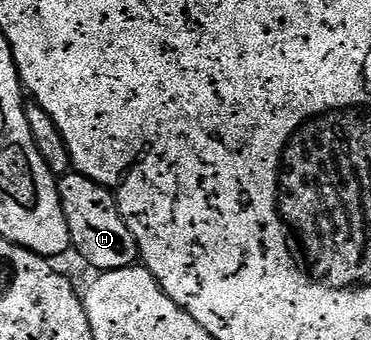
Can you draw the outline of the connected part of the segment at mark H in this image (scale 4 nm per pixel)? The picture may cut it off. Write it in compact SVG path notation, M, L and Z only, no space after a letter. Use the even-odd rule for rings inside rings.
M74 170L68 172L65 176L58 177L57 183L65 222L69 226L69 234L71 235L71 248L74 251L79 251L80 258L89 267L95 268L96 273L112 272L113 270L132 267L140 259L139 247L121 214L121 210L117 206L114 192L110 192L105 186L93 182L87 176L83 176L80 172Z

